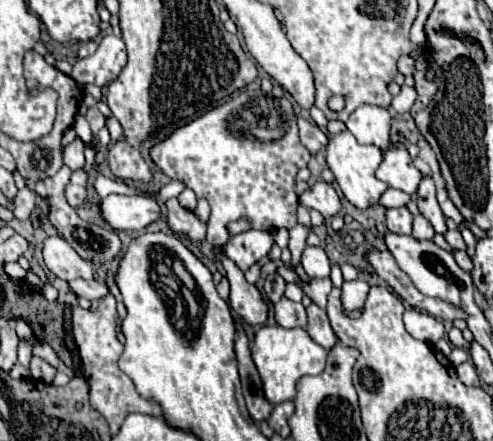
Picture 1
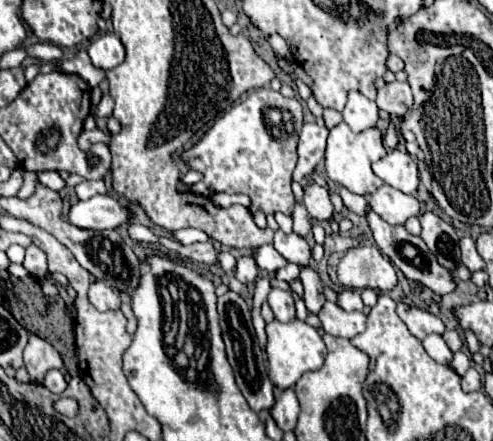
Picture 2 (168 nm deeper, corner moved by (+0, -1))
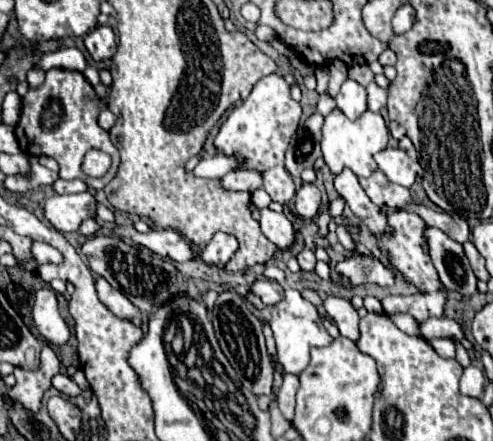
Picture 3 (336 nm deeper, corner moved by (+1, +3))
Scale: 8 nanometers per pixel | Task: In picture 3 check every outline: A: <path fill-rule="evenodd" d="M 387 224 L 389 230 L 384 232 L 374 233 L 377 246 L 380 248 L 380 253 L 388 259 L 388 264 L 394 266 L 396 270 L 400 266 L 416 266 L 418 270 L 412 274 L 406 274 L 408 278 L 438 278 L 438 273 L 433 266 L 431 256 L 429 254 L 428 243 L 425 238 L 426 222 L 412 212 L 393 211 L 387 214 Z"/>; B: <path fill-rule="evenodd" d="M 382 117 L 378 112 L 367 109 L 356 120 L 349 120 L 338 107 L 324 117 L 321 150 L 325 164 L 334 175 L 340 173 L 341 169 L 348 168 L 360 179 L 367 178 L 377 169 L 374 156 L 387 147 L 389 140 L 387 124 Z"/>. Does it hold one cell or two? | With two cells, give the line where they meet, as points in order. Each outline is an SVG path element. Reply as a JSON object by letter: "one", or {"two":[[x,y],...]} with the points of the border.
{"A":"one","B":"one"}

